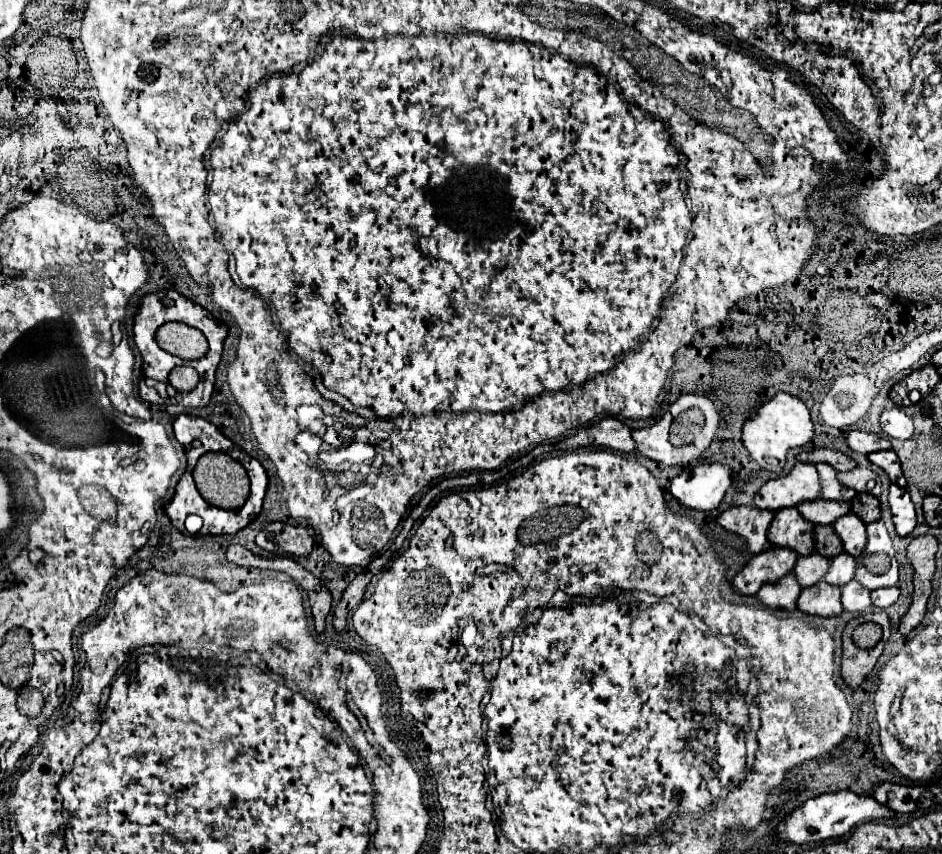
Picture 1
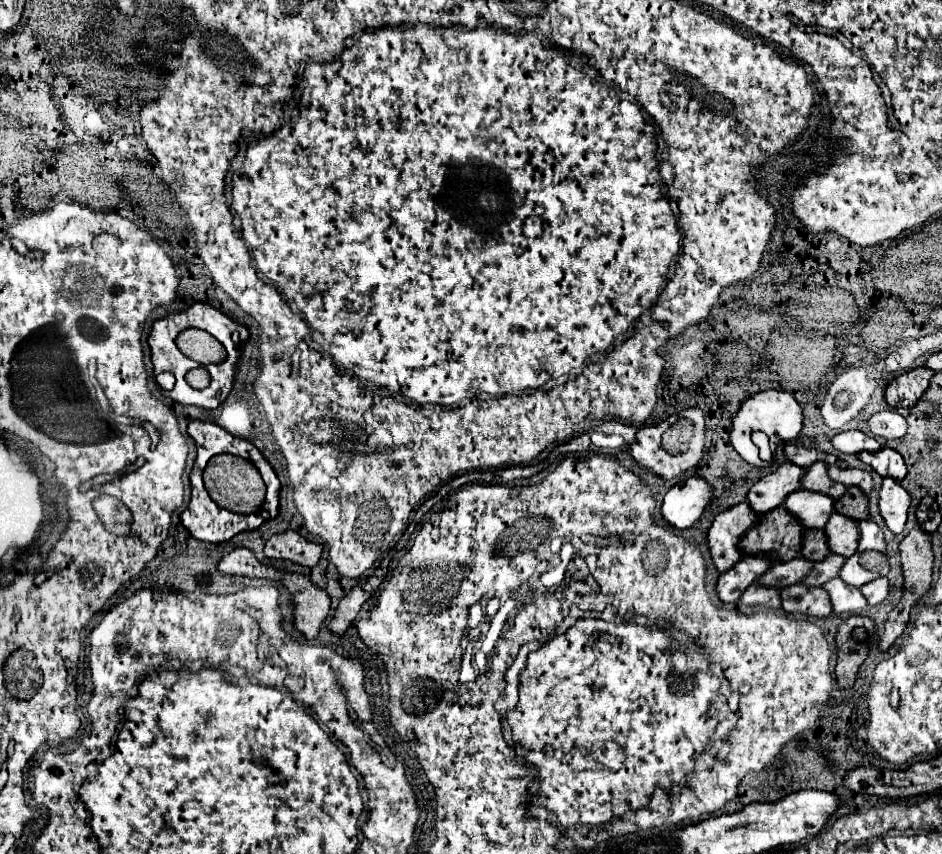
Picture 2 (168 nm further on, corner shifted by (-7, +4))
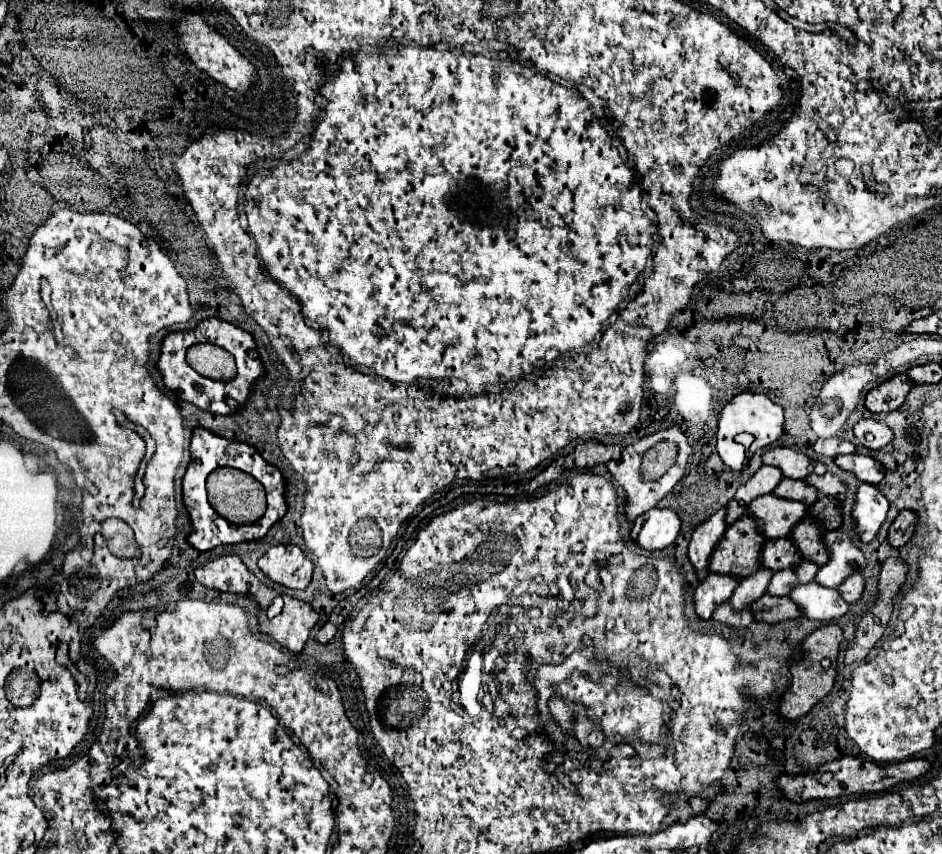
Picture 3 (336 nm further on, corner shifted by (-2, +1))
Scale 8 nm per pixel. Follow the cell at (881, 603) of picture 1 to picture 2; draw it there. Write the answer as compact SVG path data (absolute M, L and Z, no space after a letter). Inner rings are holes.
M877 578L877 580L861 586L861 592L863 592L863 596L867 598L869 604L873 604L873 606L881 604L889 596L889 592L891 592L889 580L887 578Z

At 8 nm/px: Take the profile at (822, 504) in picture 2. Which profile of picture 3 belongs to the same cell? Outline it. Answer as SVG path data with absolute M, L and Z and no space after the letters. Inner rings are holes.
M760 495L750 503L748 515L754 515L758 523L762 523L762 531L766 539L788 537L792 527L806 517L806 505L798 501L780 499L776 495Z

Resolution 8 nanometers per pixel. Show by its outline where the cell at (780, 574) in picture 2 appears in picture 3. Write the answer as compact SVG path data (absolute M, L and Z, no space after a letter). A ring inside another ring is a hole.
M762 567L754 571L754 575L748 575L746 579L742 579L738 587L734 589L734 595L728 601L730 607L734 607L734 611L746 609L750 603L754 603L756 599L760 599L766 593L770 579L772 579L772 571L762 569Z

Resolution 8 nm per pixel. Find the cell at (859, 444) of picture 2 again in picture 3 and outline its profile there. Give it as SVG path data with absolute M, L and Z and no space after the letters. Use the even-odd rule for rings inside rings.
M818 439L818 441L814 443L814 451L816 451L816 453L820 453L820 455L834 457L834 455L854 453L854 451L856 451L856 447L854 447L854 443L844 441L844 439Z

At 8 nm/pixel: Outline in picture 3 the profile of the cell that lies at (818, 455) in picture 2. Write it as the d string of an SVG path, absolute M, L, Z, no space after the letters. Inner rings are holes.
M774 447L764 451L762 463L778 467L788 479L806 479L806 475L810 475L810 459L804 453L788 447Z

